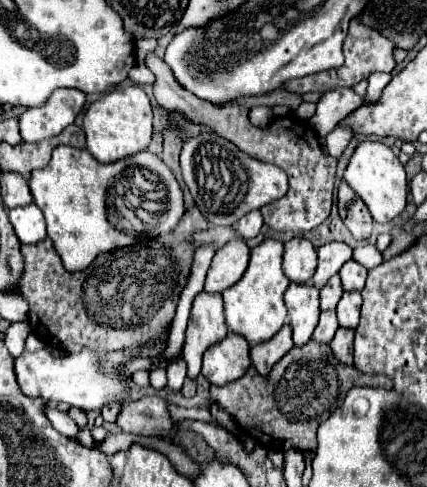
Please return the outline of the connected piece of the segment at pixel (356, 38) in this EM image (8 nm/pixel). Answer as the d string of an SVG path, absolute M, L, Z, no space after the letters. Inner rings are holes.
M353 18L353 22L349 22L349 32L347 38L343 42L343 54L345 54L345 62L343 66L339 66L337 70L323 70L305 78L295 78L285 82L285 86L281 86L287 92L295 92L295 94L303 94L303 92L327 92L333 88L343 88L343 86L355 86L361 80L367 80L369 74L373 72L391 72L395 68L395 60L391 56L395 44L391 40L387 40L383 34L379 34L379 30L373 30L369 26L363 26L357 18ZM303 86L315 86L315 90L305 90Z

